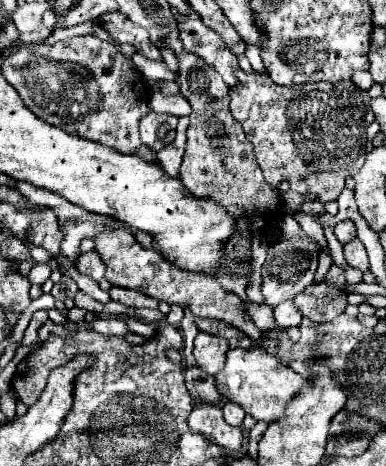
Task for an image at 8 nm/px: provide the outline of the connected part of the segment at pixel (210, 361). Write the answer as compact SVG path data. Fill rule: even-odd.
M199 333L195 337L195 349L193 355L199 363L199 367L209 373L215 375L217 369L221 369L225 365L225 351L229 349L229 341L221 335L209 335L209 333Z

